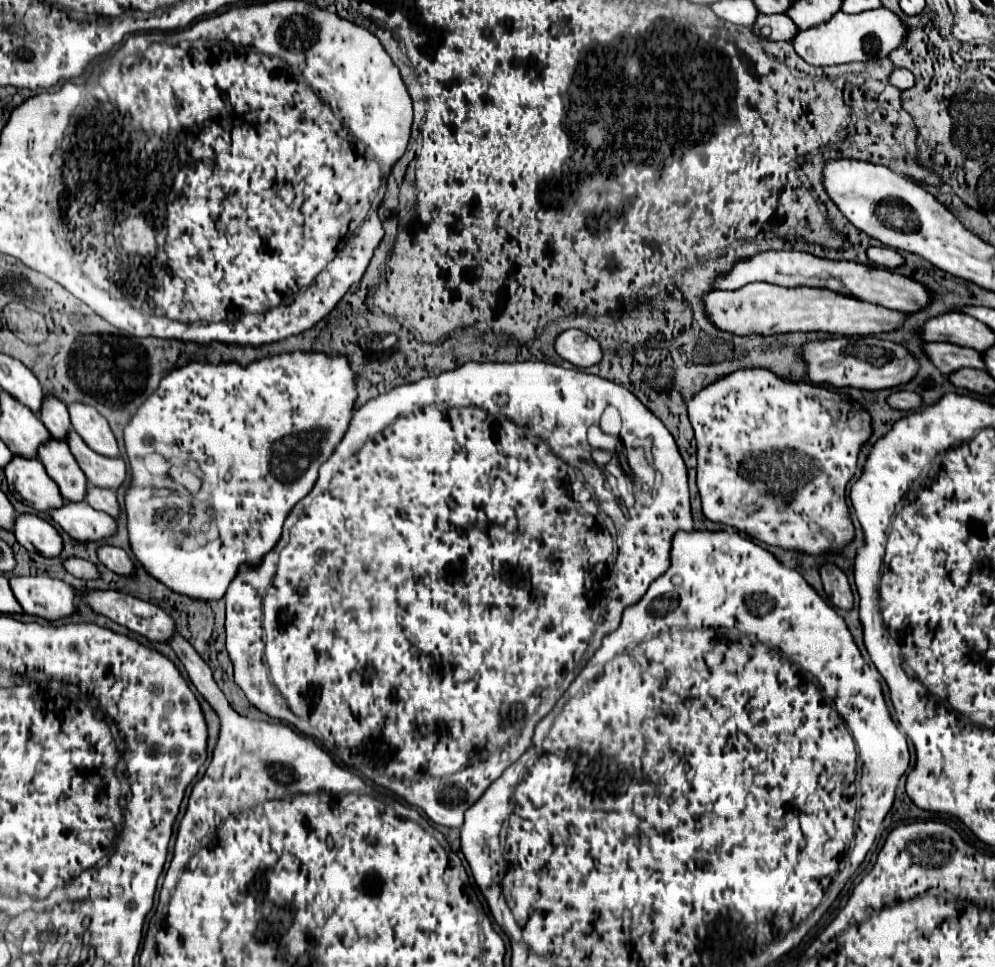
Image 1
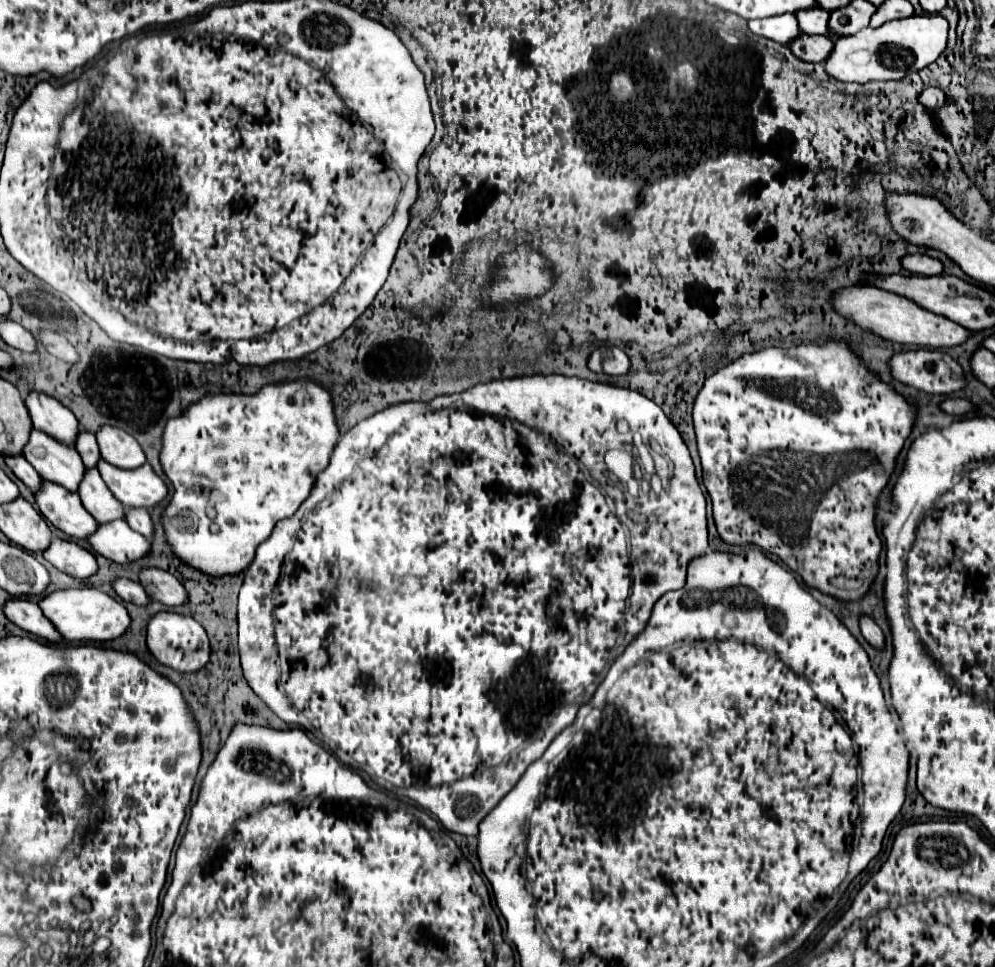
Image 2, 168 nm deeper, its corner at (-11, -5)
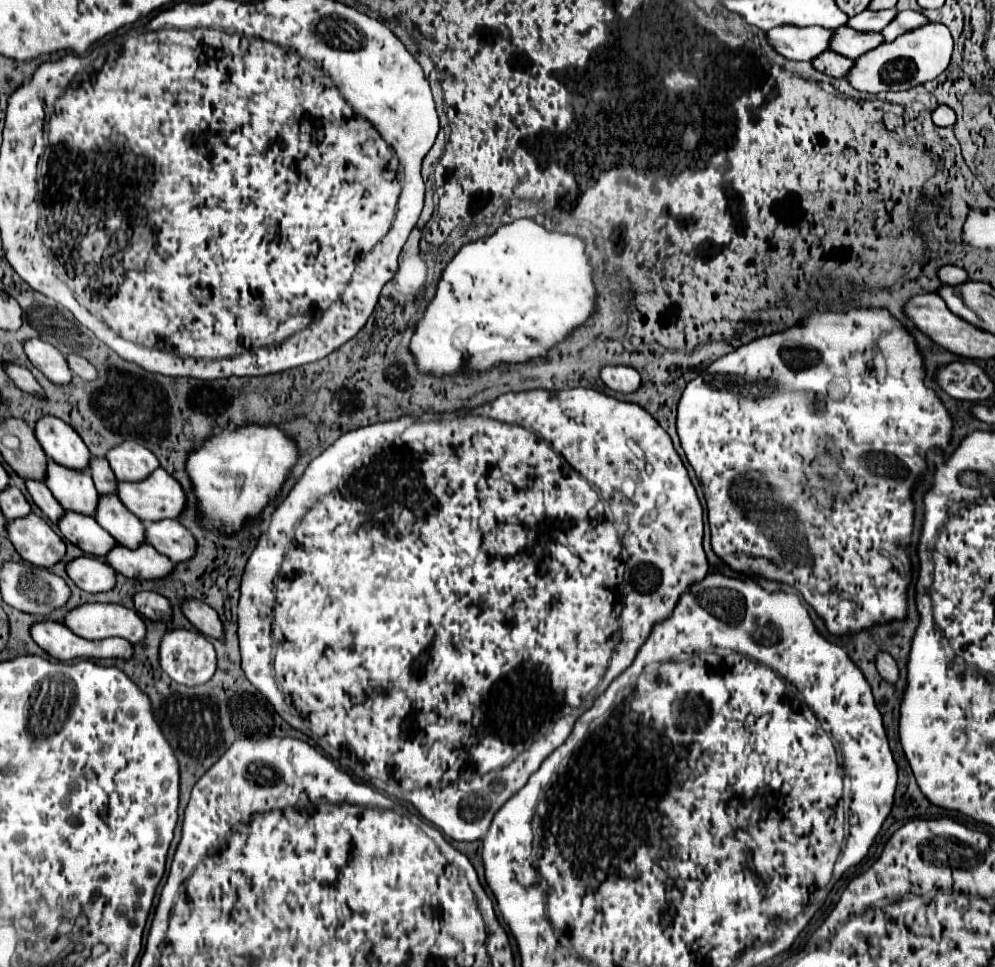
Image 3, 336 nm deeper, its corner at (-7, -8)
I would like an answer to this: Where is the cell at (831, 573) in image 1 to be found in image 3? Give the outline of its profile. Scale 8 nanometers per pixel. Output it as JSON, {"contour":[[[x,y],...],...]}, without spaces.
{"contour":[[[879,653],[877,655],[877,671],[891,685],[895,685],[897,679],[899,679],[899,667],[889,653]]]}

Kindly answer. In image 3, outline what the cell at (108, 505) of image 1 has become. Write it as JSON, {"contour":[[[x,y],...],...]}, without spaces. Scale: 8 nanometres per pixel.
{"contour":[[[173,519],[149,523],[147,541],[173,563],[185,563],[187,559],[193,559],[197,551],[197,541],[191,531]]]}

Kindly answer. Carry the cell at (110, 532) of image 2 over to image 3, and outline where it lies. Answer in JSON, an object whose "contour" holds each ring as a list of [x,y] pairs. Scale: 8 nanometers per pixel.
{"contour":[[[143,543],[139,549],[127,549],[117,545],[109,551],[107,563],[121,575],[131,579],[165,579],[175,571],[175,563],[163,553],[155,551],[151,543]]]}

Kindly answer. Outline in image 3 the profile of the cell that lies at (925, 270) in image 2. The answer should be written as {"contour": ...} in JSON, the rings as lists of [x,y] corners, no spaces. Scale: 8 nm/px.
{"contour":[[[951,265],[941,267],[941,269],[939,269],[939,277],[941,277],[941,281],[947,283],[947,285],[963,285],[963,283],[969,281],[969,275],[967,275],[965,269],[961,269],[961,267],[951,267]]]}

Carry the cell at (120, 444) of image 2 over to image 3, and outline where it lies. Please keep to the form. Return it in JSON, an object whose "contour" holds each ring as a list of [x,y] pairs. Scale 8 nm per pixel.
{"contour":[[[125,441],[113,447],[107,453],[107,461],[119,481],[131,481],[131,483],[143,481],[155,469],[159,469],[159,459],[147,447],[133,441]]]}

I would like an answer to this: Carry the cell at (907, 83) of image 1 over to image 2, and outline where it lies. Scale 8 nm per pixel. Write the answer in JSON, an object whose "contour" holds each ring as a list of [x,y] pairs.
{"contour":[[[925,86],[923,92],[919,94],[919,102],[929,108],[929,110],[937,110],[939,106],[943,106],[945,102],[945,94],[939,90],[939,88],[933,88],[933,86]]]}

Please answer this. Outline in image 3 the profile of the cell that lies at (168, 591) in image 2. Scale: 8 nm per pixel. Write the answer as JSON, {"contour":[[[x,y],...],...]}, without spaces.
{"contour":[[[187,601],[183,605],[183,613],[187,615],[187,619],[205,635],[205,637],[213,637],[213,639],[219,639],[223,641],[225,639],[225,627],[223,627],[223,621],[219,619],[219,615],[207,607],[205,603],[201,601]]]}

